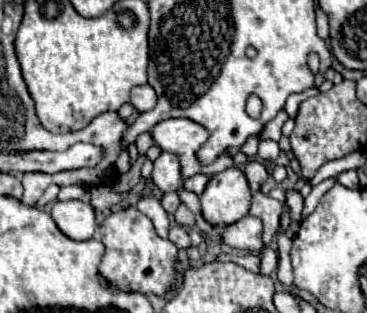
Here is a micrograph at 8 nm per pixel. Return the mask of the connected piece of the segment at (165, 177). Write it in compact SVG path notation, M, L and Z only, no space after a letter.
M162 153L154 161L152 179L154 179L156 187L164 193L178 191L182 187L182 167L180 167L178 157L174 157L172 153Z

